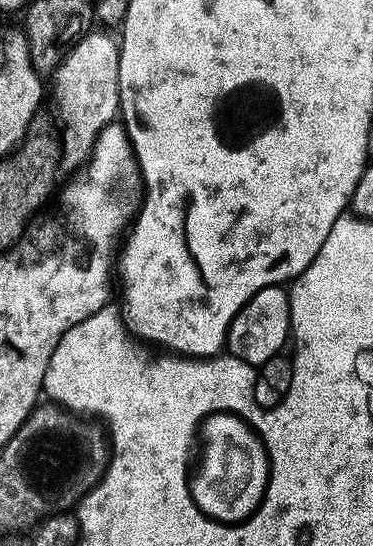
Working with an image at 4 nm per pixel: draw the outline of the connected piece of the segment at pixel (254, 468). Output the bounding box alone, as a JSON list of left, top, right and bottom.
[190,412,268,525]

